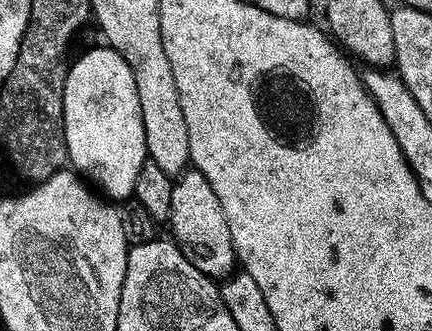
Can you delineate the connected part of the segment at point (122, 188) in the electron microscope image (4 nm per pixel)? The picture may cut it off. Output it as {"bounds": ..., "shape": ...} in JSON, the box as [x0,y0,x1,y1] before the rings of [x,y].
{"bounds":[64,47,148,203],"shape":[[[109,47],[90,49],[83,57],[78,57],[75,61],[73,58],[72,64],[67,68],[64,83],[64,135],[69,164],[83,178],[89,179],[107,198],[115,202],[122,203],[133,198],[136,179],[142,170],[142,164],[148,158],[140,100],[132,68],[128,67],[128,63],[116,50]]]}

